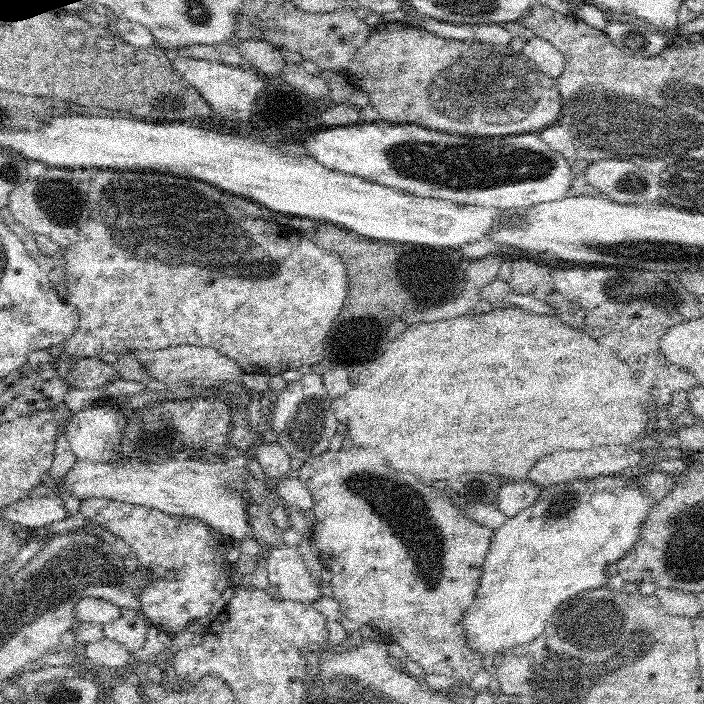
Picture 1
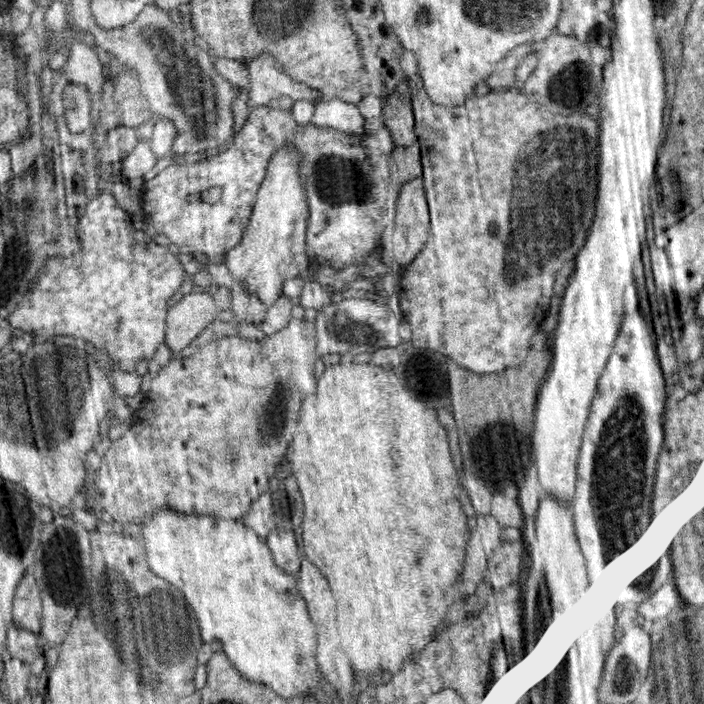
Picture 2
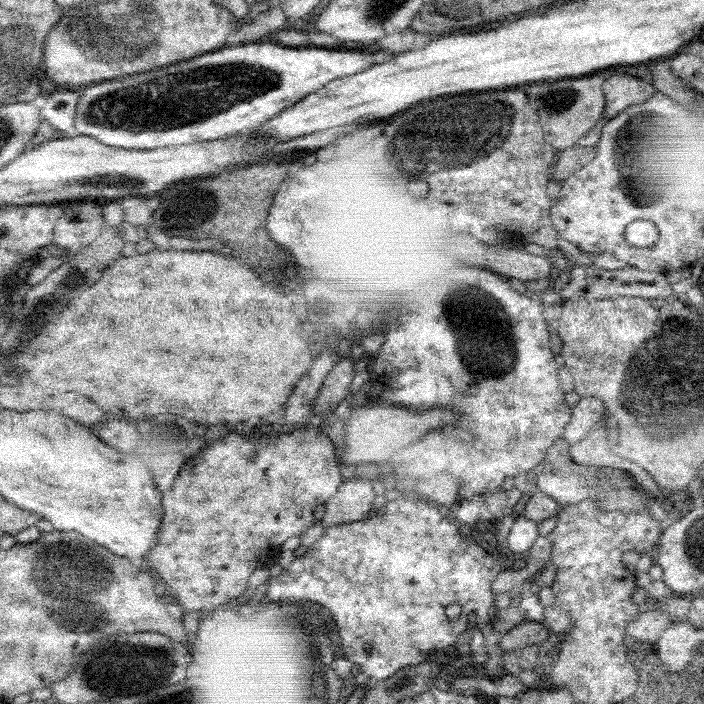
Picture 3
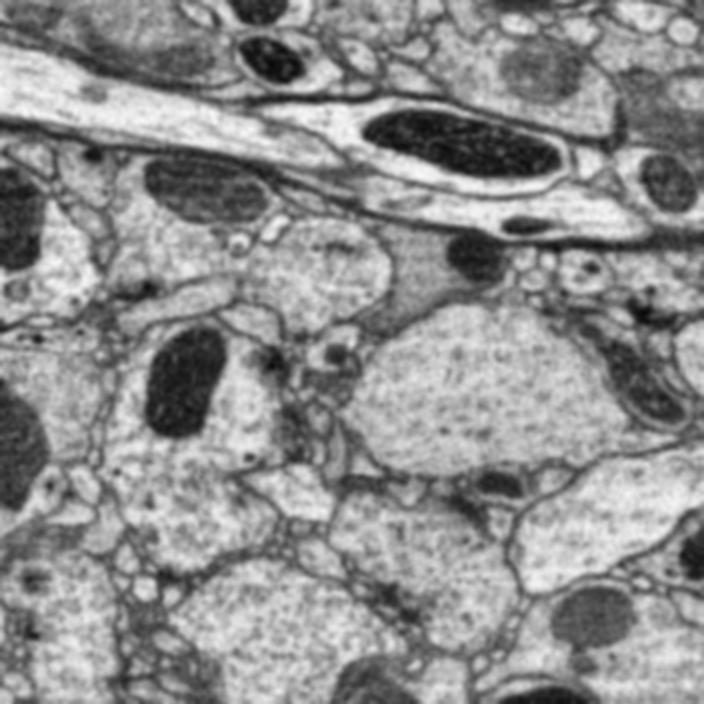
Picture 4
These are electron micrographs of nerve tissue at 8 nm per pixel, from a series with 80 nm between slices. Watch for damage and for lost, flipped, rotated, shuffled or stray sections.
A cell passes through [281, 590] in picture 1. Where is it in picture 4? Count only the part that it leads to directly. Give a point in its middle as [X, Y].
[313, 554]

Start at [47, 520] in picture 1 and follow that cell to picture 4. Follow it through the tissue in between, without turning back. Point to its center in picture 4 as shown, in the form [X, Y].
[85, 485]

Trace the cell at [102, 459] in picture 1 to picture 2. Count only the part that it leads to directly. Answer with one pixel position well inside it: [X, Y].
[336, 115]

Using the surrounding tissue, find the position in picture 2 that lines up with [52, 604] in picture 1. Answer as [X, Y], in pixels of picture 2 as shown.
[171, 86]

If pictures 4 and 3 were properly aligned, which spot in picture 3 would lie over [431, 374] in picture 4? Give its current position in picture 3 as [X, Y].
[229, 326]

